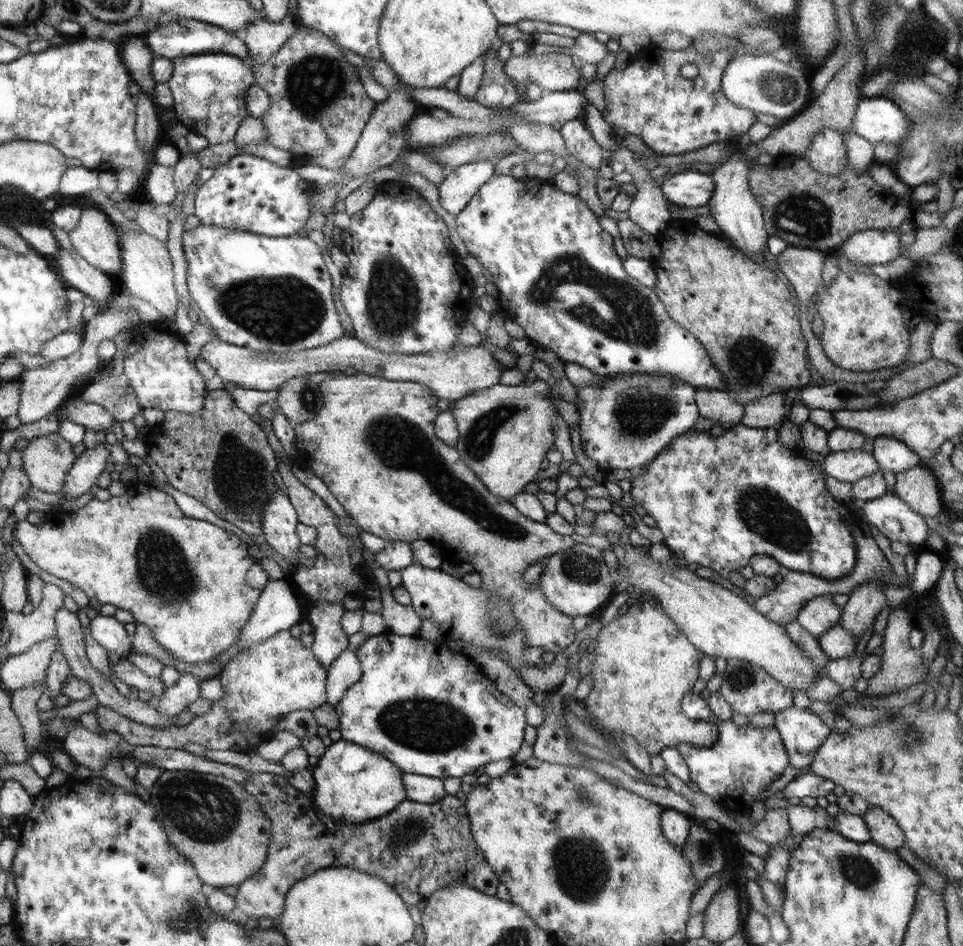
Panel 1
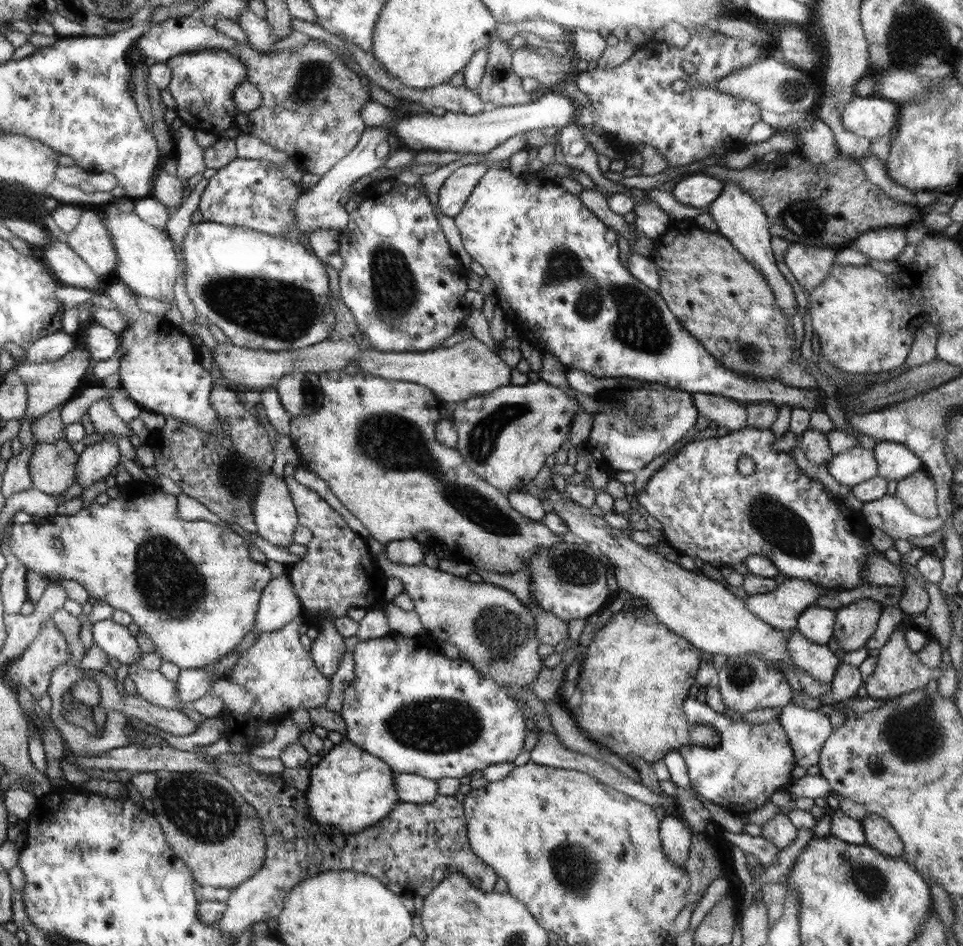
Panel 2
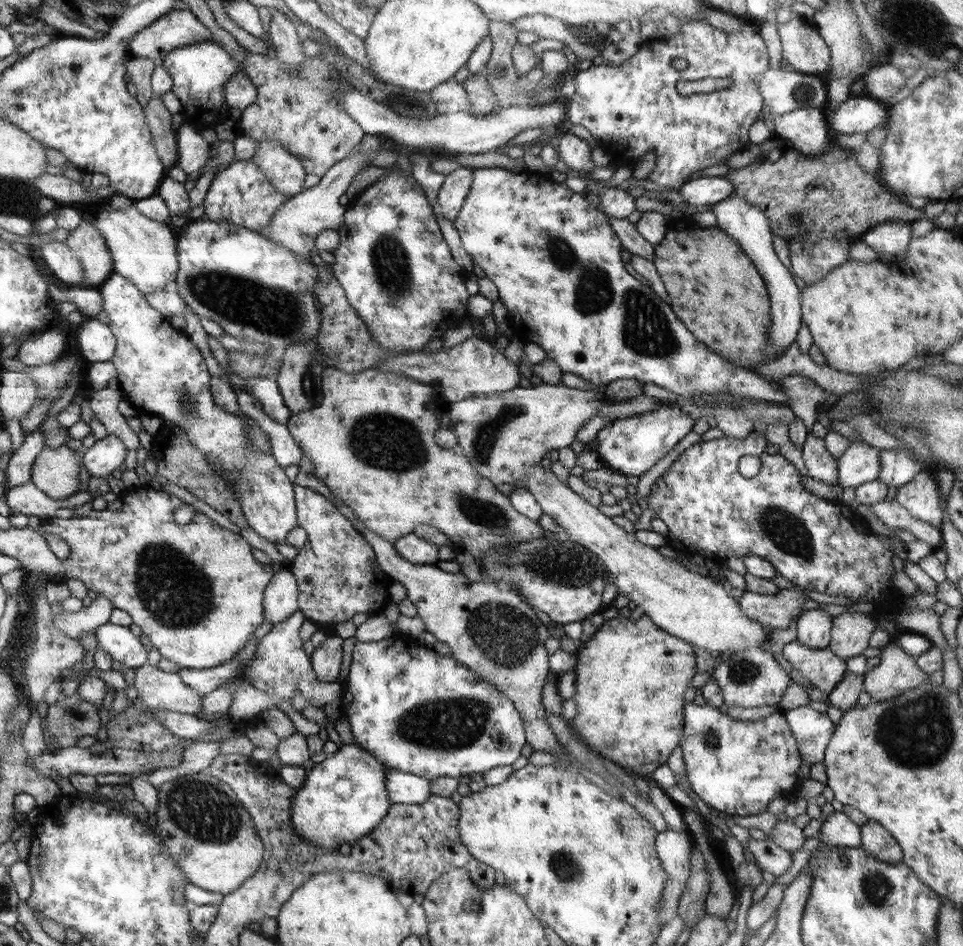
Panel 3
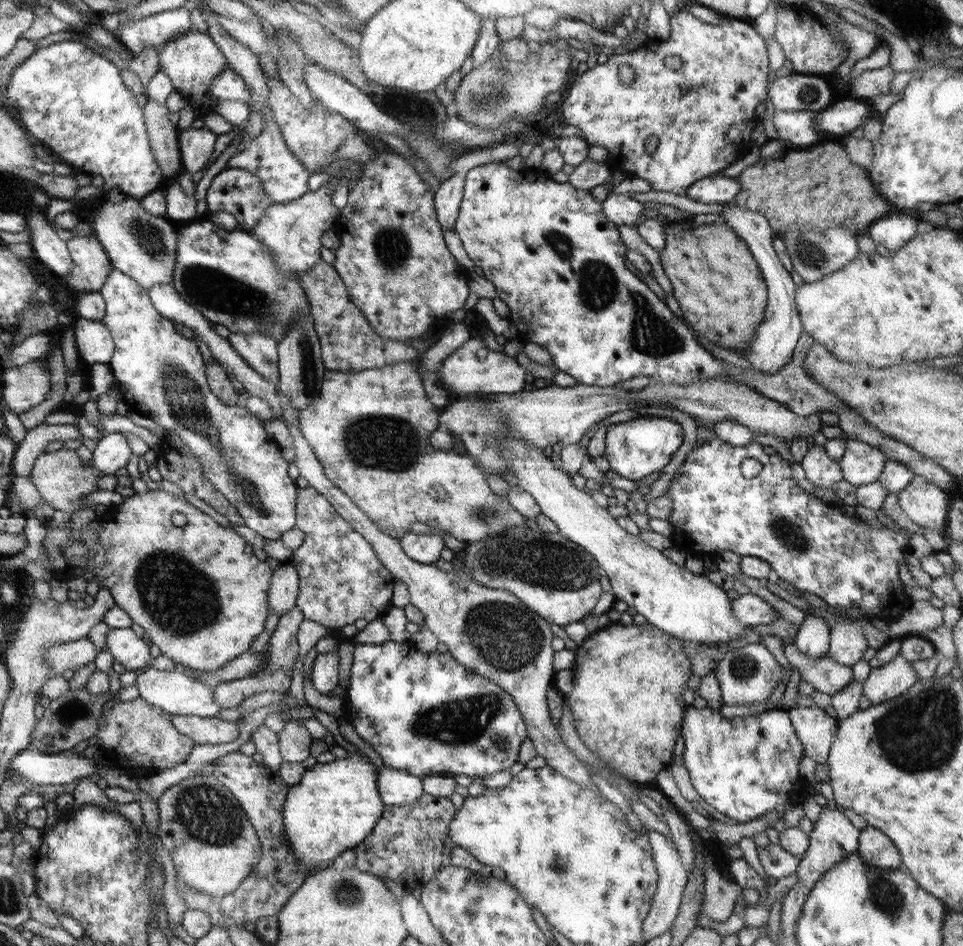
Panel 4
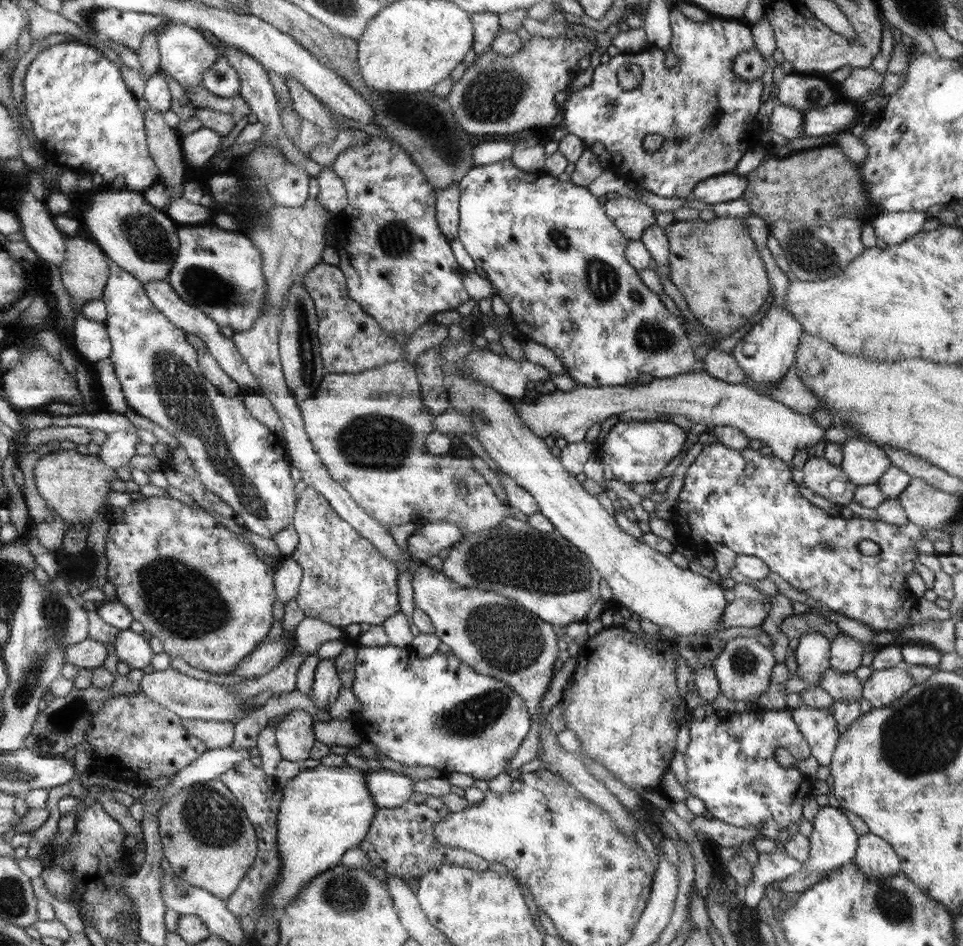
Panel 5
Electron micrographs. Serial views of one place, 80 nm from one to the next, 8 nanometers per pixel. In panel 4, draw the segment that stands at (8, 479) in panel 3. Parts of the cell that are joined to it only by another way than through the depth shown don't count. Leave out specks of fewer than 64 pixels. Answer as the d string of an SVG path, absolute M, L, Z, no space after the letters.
M42 423L41 425L34 427L27 431L22 443L20 443L20 446L14 451L13 460L11 462L12 473L10 478L12 478L12 480L16 476L26 476L30 478L31 470L37 457L45 452L45 449L50 442L56 442L56 440L60 440L60 442L64 443L68 440L84 440L84 436L81 436L78 429L72 424L51 425Z

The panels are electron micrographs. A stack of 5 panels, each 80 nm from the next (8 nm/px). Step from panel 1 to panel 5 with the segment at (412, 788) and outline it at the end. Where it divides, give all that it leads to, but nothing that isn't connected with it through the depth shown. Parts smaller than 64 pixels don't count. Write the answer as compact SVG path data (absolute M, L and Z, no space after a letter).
M394 770L370 771L366 780L368 790L371 791L379 810L401 807L414 793L412 778L408 778L404 774L398 774Z

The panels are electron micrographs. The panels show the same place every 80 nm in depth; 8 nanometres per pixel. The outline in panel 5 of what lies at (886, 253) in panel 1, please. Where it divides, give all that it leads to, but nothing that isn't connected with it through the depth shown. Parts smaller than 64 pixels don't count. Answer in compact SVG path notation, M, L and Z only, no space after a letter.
M904 211L875 214L869 223L878 239L886 245L898 245L923 231L928 219L930 215L927 212Z

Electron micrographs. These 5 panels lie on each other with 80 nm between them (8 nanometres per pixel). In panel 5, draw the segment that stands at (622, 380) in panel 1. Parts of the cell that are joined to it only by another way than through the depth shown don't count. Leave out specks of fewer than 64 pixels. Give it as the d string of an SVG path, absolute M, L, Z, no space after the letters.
M618 421L608 432L602 451L597 452L599 459L610 466L616 480L628 483L657 482L654 479L660 476L686 443L686 432L672 421Z

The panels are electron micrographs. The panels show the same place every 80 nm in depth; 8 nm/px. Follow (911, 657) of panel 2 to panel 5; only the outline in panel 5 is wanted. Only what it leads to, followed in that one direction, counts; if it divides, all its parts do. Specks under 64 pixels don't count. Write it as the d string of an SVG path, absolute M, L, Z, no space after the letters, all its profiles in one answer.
M888 668L888 670L874 671L863 684L861 695L874 708L886 707L914 686L912 678L906 674L904 668Z

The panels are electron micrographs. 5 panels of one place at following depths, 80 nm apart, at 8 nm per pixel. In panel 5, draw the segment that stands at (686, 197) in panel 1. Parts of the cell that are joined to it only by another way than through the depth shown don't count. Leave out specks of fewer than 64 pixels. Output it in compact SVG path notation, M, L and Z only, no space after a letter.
M737 172L726 173L700 181L691 196L702 203L714 205L732 202L742 197L748 188L748 176Z

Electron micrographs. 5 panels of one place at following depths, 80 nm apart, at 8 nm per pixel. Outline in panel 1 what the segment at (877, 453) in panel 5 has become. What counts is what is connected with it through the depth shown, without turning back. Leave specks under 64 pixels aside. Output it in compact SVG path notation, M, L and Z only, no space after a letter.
M863 449L830 452L820 463L828 476L850 484L880 470L874 455Z

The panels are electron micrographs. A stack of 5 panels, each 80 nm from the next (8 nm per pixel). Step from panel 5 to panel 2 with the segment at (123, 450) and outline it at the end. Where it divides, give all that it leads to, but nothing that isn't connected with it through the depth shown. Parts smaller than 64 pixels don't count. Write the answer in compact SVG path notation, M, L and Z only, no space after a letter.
M110 440L88 445L79 455L79 462L75 468L75 482L86 489L94 482L102 481L110 475L110 470L119 464L120 455L118 445Z

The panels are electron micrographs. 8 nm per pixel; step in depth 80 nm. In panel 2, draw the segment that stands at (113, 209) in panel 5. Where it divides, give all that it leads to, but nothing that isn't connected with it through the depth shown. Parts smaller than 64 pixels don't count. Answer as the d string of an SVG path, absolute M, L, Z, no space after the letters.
M104 210L108 234L116 246L119 262L116 268L115 276L128 286L128 289L136 296L156 299L162 303L172 304L174 302L174 282L178 276L178 257L174 250L174 243L165 231L158 231L144 220L140 219L134 211L133 213L119 212L116 215L108 215Z

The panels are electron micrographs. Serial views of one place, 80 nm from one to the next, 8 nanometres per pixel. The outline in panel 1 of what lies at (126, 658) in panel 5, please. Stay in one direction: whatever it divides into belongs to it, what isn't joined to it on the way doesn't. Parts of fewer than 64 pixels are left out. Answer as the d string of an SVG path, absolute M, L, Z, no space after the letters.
M98 615L90 621L90 635L108 652L117 652L121 658L126 659L132 654L132 640L124 625L113 616Z

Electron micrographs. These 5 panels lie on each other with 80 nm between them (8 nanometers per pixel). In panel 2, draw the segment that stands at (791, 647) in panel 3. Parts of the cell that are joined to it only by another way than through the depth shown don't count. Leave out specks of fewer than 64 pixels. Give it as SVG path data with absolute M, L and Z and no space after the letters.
M797 628L791 632L786 648L795 668L806 672L816 681L830 684L836 668L842 663L841 656L832 653L827 645L812 642L812 639L800 634Z

